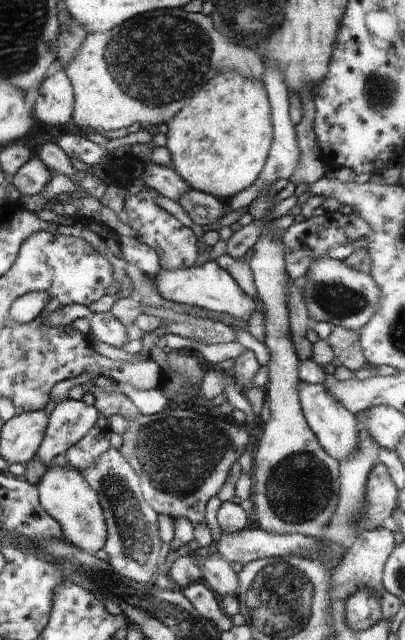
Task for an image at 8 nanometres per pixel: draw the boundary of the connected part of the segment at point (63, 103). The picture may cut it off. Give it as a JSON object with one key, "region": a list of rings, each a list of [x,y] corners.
{"region":[[[57,67],[38,90],[35,116],[47,125],[66,125],[74,120],[76,93],[66,70]]]}

